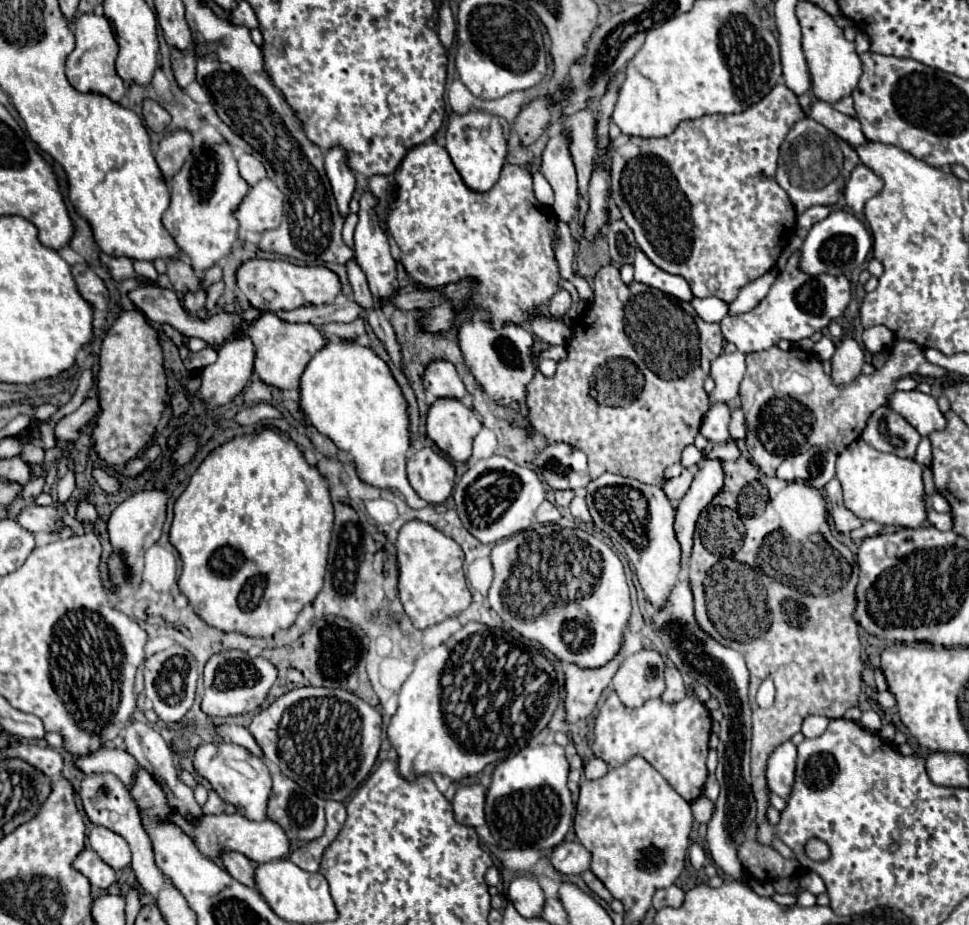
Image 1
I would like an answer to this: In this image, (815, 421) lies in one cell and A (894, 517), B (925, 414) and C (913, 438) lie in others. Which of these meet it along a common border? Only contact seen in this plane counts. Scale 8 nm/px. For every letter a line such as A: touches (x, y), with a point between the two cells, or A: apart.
A: touches (848, 445)
B: touches (888, 394)
C: touches (869, 418)

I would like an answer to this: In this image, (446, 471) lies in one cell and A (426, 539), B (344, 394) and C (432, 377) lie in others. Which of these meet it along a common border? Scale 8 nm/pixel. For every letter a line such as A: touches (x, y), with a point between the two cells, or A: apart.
A: apart
B: touches (410, 483)
C: apart

